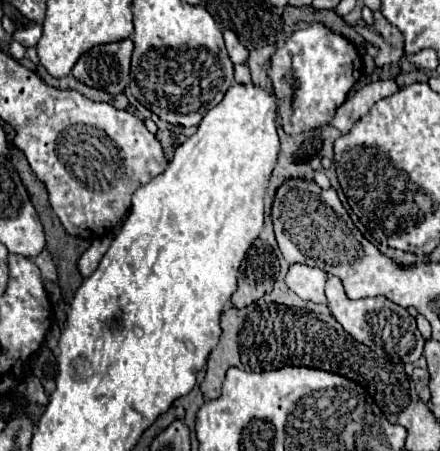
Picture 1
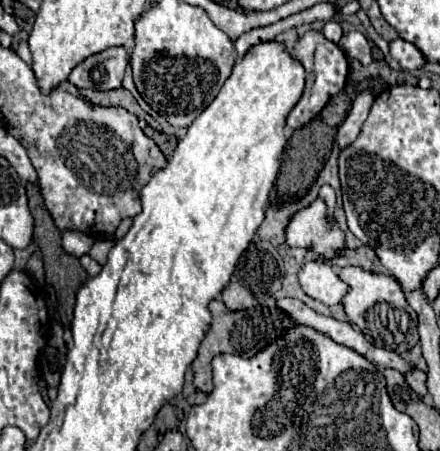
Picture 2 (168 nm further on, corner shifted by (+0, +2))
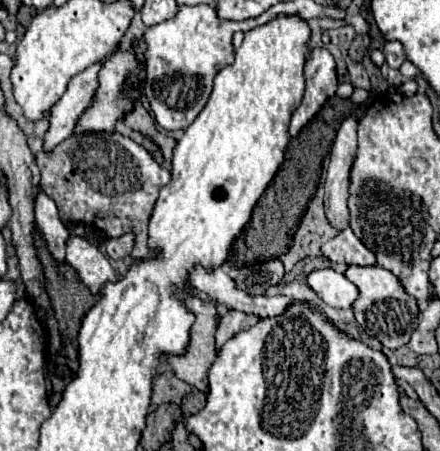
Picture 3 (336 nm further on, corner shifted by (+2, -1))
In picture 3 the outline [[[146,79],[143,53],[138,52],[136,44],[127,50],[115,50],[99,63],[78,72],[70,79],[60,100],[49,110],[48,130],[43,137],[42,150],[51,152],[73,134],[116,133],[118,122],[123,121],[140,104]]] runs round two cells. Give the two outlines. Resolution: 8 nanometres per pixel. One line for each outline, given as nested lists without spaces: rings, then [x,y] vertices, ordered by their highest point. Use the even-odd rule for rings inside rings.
[[[132,44],[127,50],[115,50],[100,62],[98,72],[98,89],[94,93],[92,104],[82,112],[74,125],[73,134],[89,135],[99,132],[116,133],[118,122],[132,113],[140,104],[143,95],[143,85],[146,83],[146,67],[143,63],[143,53],[138,52],[138,46]]]
[[[96,62],[78,72],[70,79],[66,92],[49,110],[48,130],[46,130],[42,150],[46,153],[54,150],[58,144],[73,135],[74,125],[82,112],[92,104],[94,93],[98,89],[100,63]]]

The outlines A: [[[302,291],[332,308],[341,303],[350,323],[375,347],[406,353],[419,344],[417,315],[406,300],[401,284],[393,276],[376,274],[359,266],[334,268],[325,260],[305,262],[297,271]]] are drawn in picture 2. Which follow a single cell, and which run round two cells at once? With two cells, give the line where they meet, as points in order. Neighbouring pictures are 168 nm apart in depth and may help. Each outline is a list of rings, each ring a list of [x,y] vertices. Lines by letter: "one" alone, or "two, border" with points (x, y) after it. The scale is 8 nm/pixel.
A: two, border (336, 269), (337, 276), (348, 286), (346, 293), (341, 298), (341, 302)

